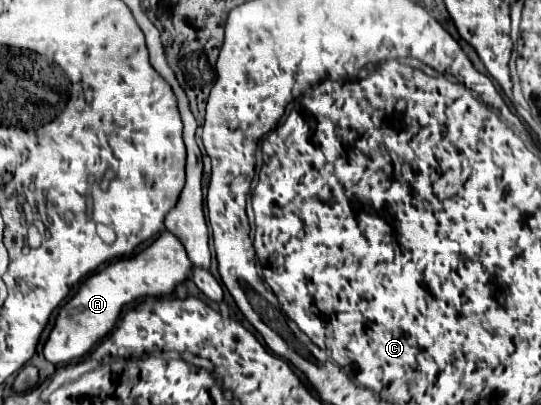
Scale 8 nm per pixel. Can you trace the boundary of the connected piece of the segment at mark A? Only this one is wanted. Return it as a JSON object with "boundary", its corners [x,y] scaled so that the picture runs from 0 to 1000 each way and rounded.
{"boundary":[[[303,570],[270,615],[240,635],[218,640],[200,659],[192,659],[189,669],[166,679],[144,709],[140,728],[111,758],[104,778],[104,798],[78,857],[85,891],[107,901],[155,881],[170,862],[170,852],[214,802],[218,778],[233,748],[270,738],[281,728],[285,733],[314,728],[329,699],[351,689],[351,669],[355,669],[355,649],[348,644],[340,610],[333,610],[333,595],[322,580],[311,580],[311,570]]]}

